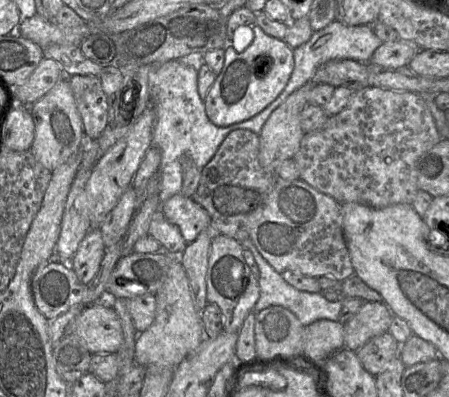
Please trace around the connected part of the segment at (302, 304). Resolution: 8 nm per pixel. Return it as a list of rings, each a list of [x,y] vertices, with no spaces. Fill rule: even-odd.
[[[251,239],[243,240],[241,244],[243,248],[247,248],[251,251],[255,259],[255,262],[259,268],[258,281],[260,286],[260,296],[253,309],[255,316],[258,312],[262,311],[267,307],[278,305],[287,308],[292,313],[294,313],[304,326],[307,326],[315,321],[322,319],[330,321],[339,321],[343,303],[342,300],[330,302],[322,295],[322,292],[309,293],[294,288],[293,286],[288,284],[282,278],[281,274],[276,272],[274,268],[262,257],[262,255],[257,250]]]

